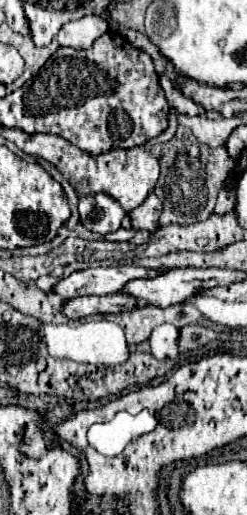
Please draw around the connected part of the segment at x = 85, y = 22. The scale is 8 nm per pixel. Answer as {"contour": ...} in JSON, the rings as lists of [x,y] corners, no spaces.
{"contour":[[[84,16],[76,22],[68,22],[58,32],[58,44],[76,50],[88,50],[92,42],[108,32],[108,22],[102,16]]]}

